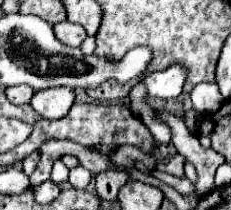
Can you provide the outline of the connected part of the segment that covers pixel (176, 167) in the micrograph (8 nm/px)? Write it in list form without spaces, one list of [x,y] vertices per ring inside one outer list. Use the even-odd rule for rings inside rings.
[[[176,153],[174,157],[160,161],[160,163],[158,163],[158,169],[160,169],[160,171],[166,171],[166,173],[170,173],[170,175],[183,178],[185,176],[184,163],[186,163],[186,159],[184,159],[180,153]]]

